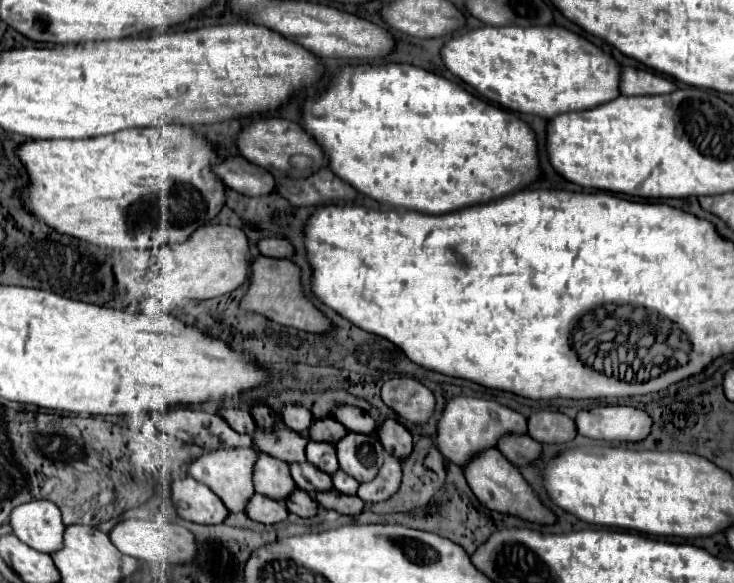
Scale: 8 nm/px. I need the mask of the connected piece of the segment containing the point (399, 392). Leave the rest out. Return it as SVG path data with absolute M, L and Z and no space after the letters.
M392 379L382 387L382 401L396 411L400 419L416 421L416 425L426 423L436 409L436 399L430 389L426 389L416 379Z

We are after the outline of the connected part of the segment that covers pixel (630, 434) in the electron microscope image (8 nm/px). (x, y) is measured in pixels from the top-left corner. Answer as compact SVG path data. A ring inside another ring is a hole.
M606 405L592 411L580 411L576 417L576 427L580 435L590 439L638 443L650 435L652 419L642 409Z

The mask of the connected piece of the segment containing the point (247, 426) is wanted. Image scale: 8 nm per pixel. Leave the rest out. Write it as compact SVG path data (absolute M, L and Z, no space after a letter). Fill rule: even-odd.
M222 409L220 415L228 421L228 425L238 431L238 433L246 433L246 435L254 435L256 431L256 423L252 419L252 415L248 411L242 411L242 409Z

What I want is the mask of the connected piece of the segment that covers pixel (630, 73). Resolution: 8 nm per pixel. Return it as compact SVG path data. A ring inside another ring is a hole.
M634 67L622 69L622 81L620 81L622 95L660 95L660 93L672 93L676 89L678 89L676 83L660 73Z

